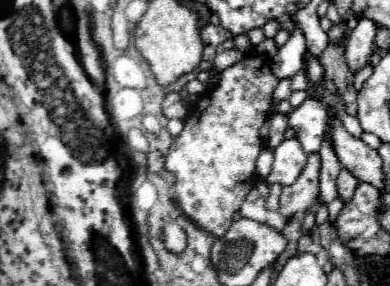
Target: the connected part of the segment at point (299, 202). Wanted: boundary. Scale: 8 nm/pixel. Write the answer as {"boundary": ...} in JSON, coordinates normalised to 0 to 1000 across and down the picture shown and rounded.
{"boundary":[[[797,535],[787,556],[782,591],[762,619],[751,647],[726,654],[721,668],[721,752],[746,766],[756,745],[787,745],[818,703],[818,598],[823,598],[823,549],[818,535]]]}

